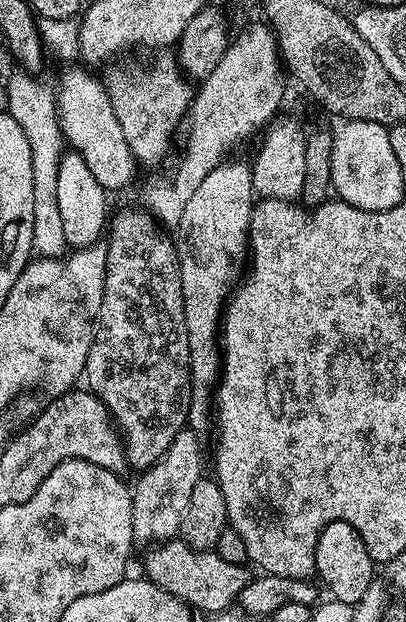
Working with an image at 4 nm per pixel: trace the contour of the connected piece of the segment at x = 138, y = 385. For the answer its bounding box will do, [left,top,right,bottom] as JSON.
[84,209,192,472]

